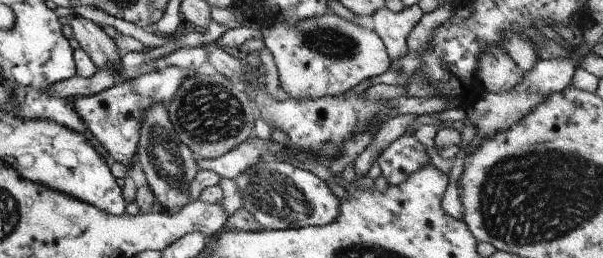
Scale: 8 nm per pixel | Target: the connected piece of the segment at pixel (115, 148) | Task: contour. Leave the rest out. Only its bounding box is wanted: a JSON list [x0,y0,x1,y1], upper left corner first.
[73,66,187,171]

